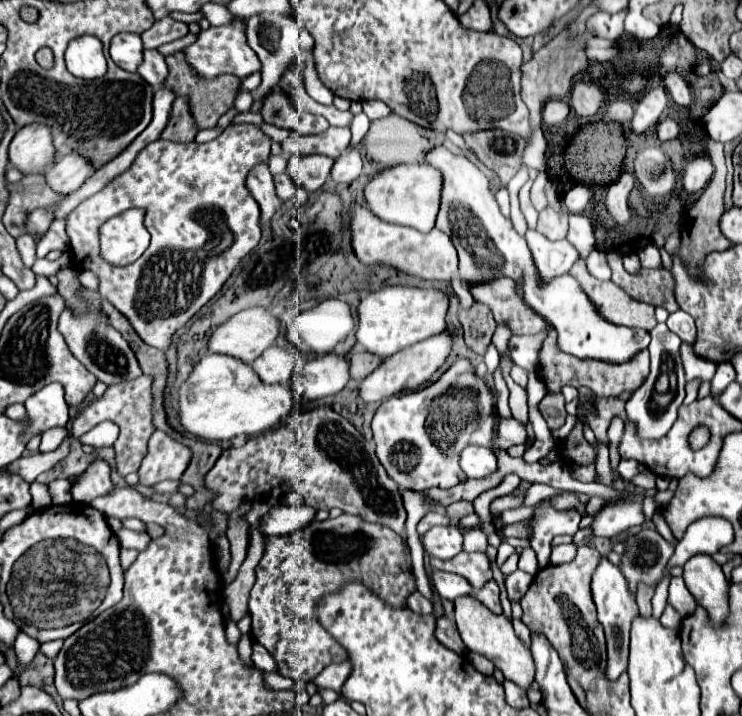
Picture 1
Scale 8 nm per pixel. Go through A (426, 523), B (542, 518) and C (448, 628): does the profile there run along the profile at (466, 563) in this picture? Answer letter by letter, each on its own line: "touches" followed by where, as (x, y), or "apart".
A: apart
B: apart
C: apart

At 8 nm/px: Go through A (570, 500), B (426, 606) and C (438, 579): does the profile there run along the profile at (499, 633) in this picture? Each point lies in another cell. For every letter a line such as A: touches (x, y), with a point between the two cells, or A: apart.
A: apart
B: apart
C: touches (463, 596)

